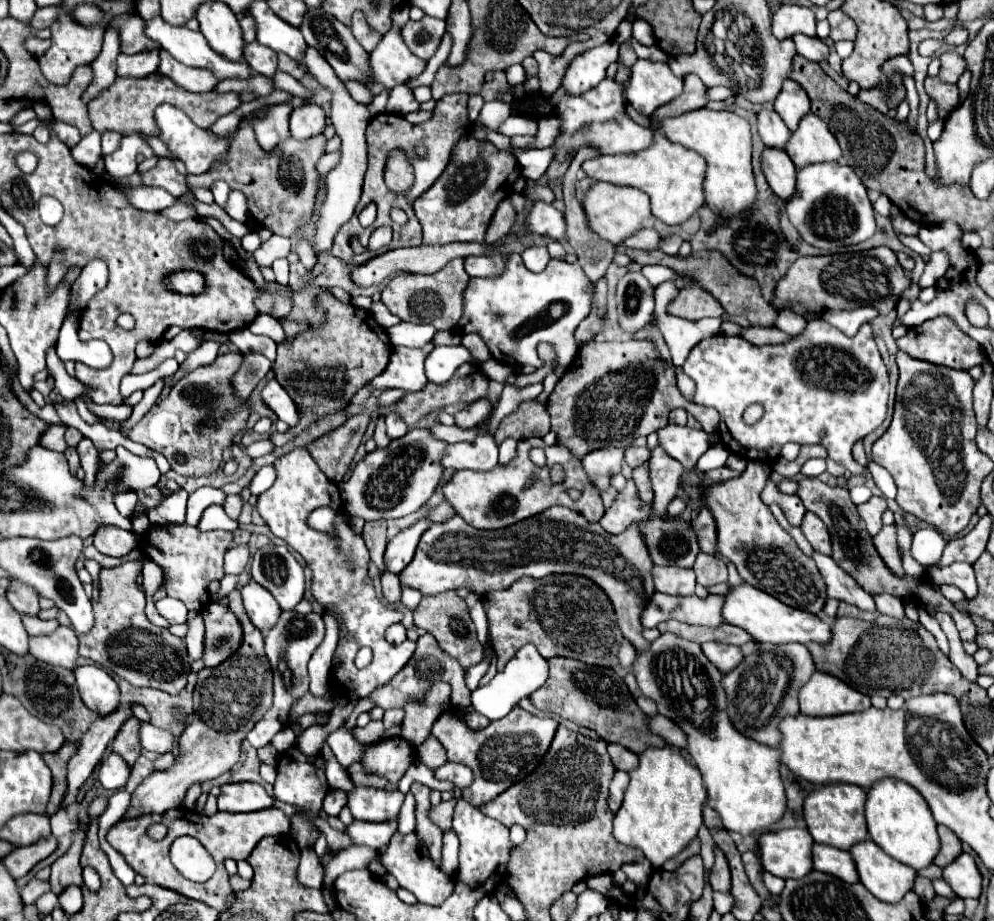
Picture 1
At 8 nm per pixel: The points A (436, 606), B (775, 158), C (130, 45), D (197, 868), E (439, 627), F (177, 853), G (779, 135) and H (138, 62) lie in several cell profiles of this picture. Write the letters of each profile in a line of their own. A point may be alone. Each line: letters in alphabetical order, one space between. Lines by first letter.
A E
B
C
D F
G
H

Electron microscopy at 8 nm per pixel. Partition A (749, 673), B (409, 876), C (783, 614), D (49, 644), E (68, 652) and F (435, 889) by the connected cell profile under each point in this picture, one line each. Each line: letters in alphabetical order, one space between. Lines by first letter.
A
B F
C
D E

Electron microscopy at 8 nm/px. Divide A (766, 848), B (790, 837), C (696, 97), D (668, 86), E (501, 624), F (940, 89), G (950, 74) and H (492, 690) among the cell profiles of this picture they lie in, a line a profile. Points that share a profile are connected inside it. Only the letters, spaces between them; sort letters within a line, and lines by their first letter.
A B
C
D
E
F
G
H

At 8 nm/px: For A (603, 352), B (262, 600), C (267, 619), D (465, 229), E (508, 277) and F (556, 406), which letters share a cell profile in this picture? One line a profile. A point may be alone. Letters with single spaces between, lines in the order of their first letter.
A F
B C
D
E

